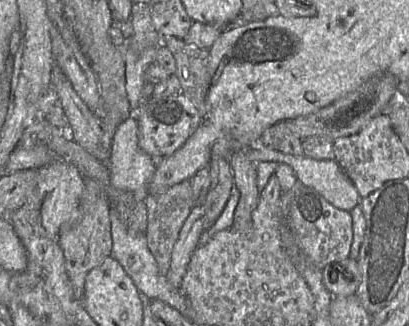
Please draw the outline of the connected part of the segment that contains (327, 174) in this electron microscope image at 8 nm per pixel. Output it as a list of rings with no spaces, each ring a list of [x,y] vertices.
[[[258,143],[255,147],[250,146],[244,150],[246,157],[254,163],[261,161],[273,161],[288,164],[295,172],[298,181],[313,188],[335,207],[351,211],[360,201],[361,197],[348,175],[340,167],[335,159],[317,160],[305,155],[292,155],[281,153]]]

